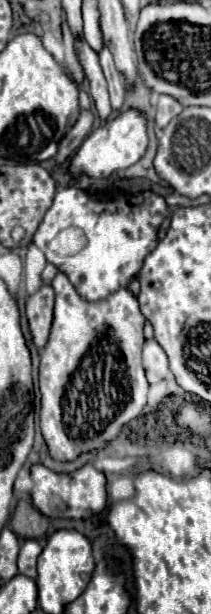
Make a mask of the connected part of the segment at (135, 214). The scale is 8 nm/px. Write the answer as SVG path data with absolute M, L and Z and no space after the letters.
M64 187L56 191L50 209L46 211L38 231L34 233L34 245L38 249L44 249L48 247L48 241L54 239L54 235L64 227L82 227L88 237L88 245L78 255L44 255L48 263L56 265L58 271L68 275L74 289L84 301L98 301L106 299L110 293L126 287L134 277L138 277L144 257L158 245L158 227L162 225L166 215L166 199L152 191L142 191L136 195L100 197L78 187Z

